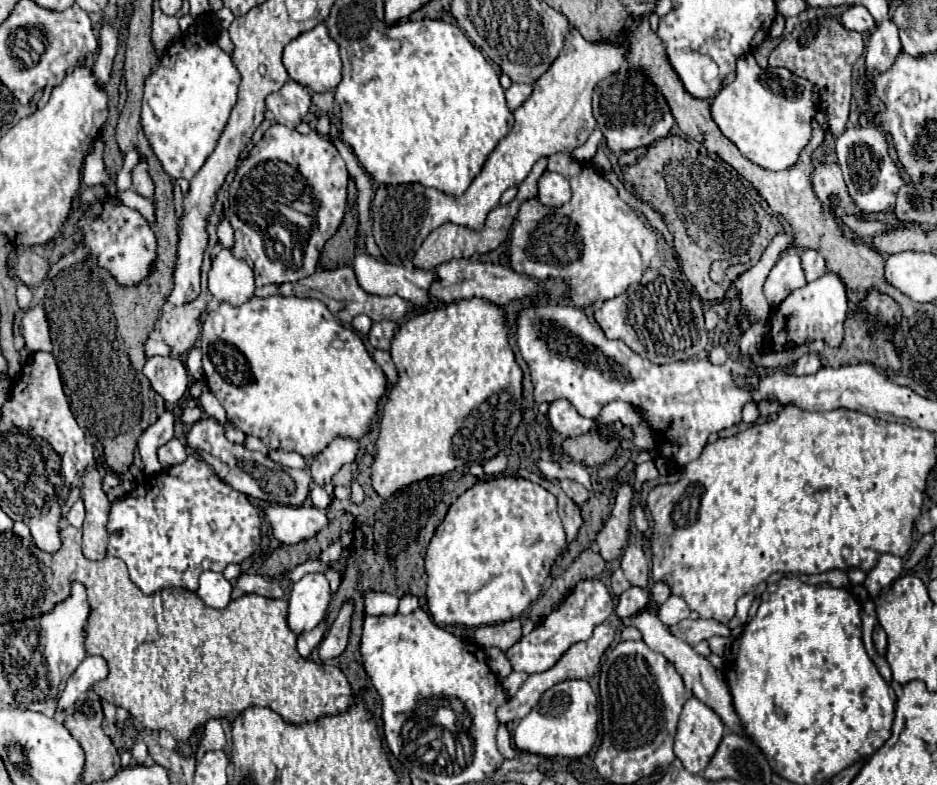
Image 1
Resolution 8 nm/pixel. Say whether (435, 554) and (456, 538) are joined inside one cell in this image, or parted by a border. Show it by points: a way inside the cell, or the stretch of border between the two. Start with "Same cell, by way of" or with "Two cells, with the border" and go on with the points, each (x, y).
Same cell, by way of (443, 558)

